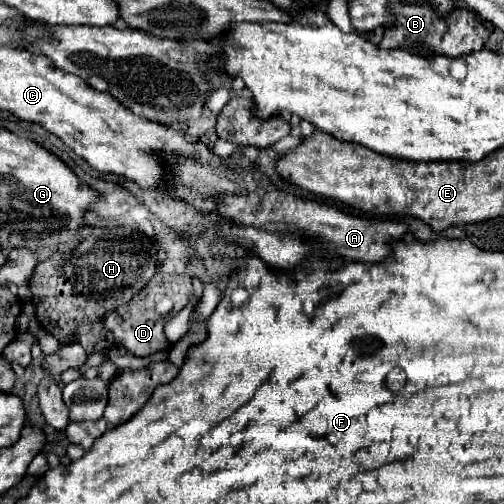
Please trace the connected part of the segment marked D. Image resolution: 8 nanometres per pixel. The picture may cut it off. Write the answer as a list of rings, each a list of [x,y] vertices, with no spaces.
[[[158,272],[148,286],[132,298],[126,306],[120,306],[118,310],[112,310],[104,316],[104,324],[108,330],[112,330],[114,340],[124,346],[134,356],[150,356],[162,350],[170,348],[170,342],[164,334],[164,324],[176,316],[192,298],[192,282],[186,274],[164,274]]]

